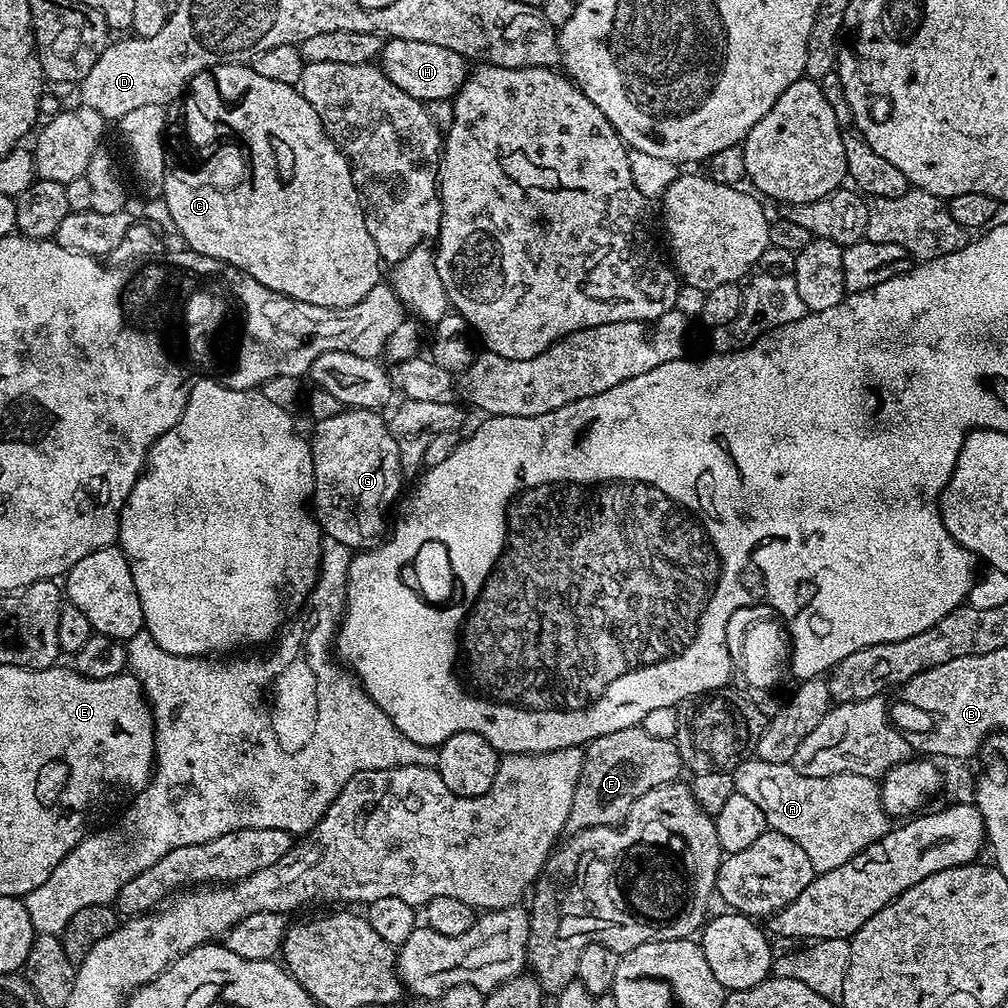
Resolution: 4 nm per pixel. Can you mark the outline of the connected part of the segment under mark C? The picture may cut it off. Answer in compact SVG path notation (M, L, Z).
M247 63L238 64L215 64L212 68L202 70L195 76L186 89L186 95L183 97L184 104L184 136L188 141L181 146L180 152L176 152L167 157L166 167L164 170L164 182L162 185L162 197L166 205L170 208L171 217L174 218L174 226L178 236L181 236L194 251L200 256L209 256L212 260L220 260L221 265L229 264L236 268L237 273L245 272L250 274L250 278L254 278L254 282L262 282L262 286L266 286L270 290L274 290L278 294L286 294L290 298L294 298L298 302L314 302L314 306L330 306L331 308L345 308L346 306L354 306L354 302L362 302L362 298L366 298L366 294L370 294L370 290L374 290L374 286L381 283L380 268L382 269L382 261L378 254L378 246L374 246L374 238L370 238L370 230L366 230L366 218L364 217L364 205L360 198L360 189L356 187L354 178L352 177L352 165L348 163L347 156L341 152L340 147L336 145L336 141L328 137L328 131L322 126L322 122L318 118L318 114L314 110L314 106L310 106L310 102L306 102L306 98L300 92L299 87L287 84L286 82L274 82L270 78L265 78L263 74L254 74L254 70Z

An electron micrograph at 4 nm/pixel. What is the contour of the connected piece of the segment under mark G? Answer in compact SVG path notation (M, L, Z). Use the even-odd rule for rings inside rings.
M345 407L334 418L315 421L310 447L314 462L314 490L310 501L314 509L316 523L327 539L342 542L353 550L367 550L377 547L385 539L384 515L388 507L396 500L400 492L400 459L398 458L398 442L394 442L392 432L388 428L387 419L379 411L371 408Z

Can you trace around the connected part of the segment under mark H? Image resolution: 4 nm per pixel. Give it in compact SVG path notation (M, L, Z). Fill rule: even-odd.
M388 40L379 54L378 64L384 69L386 78L390 78L400 90L406 90L410 98L425 102L452 100L470 75L470 64L465 56L446 50L446 46L433 46L431 42Z

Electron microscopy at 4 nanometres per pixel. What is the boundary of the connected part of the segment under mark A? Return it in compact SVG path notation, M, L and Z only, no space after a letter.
M749 758L731 771L738 794L746 794L766 814L769 829L786 834L802 846L810 858L813 873L834 870L842 862L850 862L866 846L882 838L890 827L890 817L884 809L880 784L862 774L834 774L810 778L798 774L791 763L775 764L759 758Z

